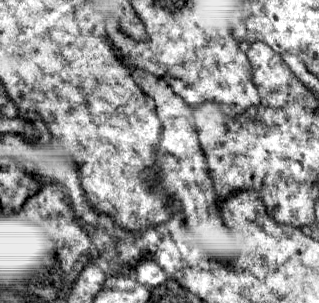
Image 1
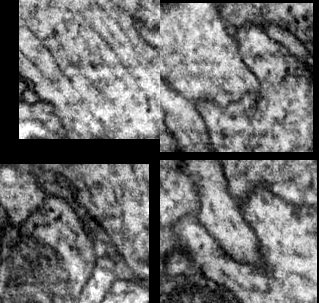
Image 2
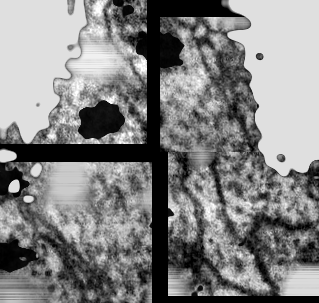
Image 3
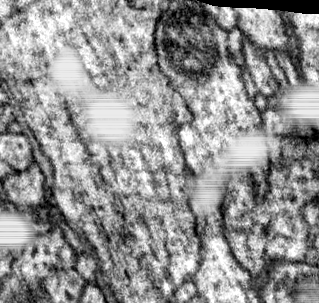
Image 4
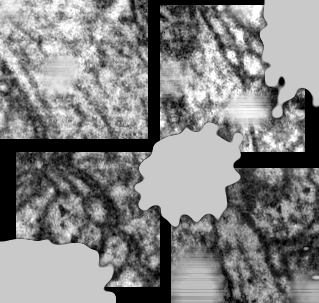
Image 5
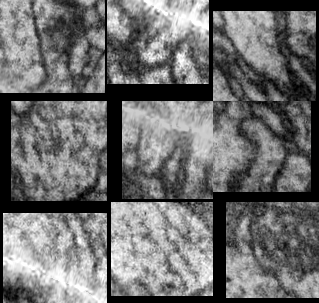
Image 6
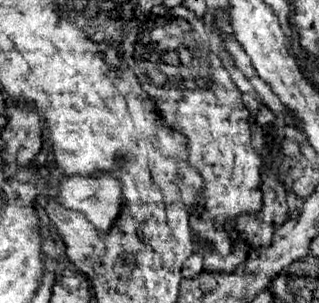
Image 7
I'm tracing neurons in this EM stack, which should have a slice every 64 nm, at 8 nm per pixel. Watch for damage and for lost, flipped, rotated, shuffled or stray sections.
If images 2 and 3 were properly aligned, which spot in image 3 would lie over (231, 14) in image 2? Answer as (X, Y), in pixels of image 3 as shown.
(222, 64)

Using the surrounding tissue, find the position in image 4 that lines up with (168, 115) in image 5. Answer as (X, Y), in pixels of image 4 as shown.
(186, 151)

